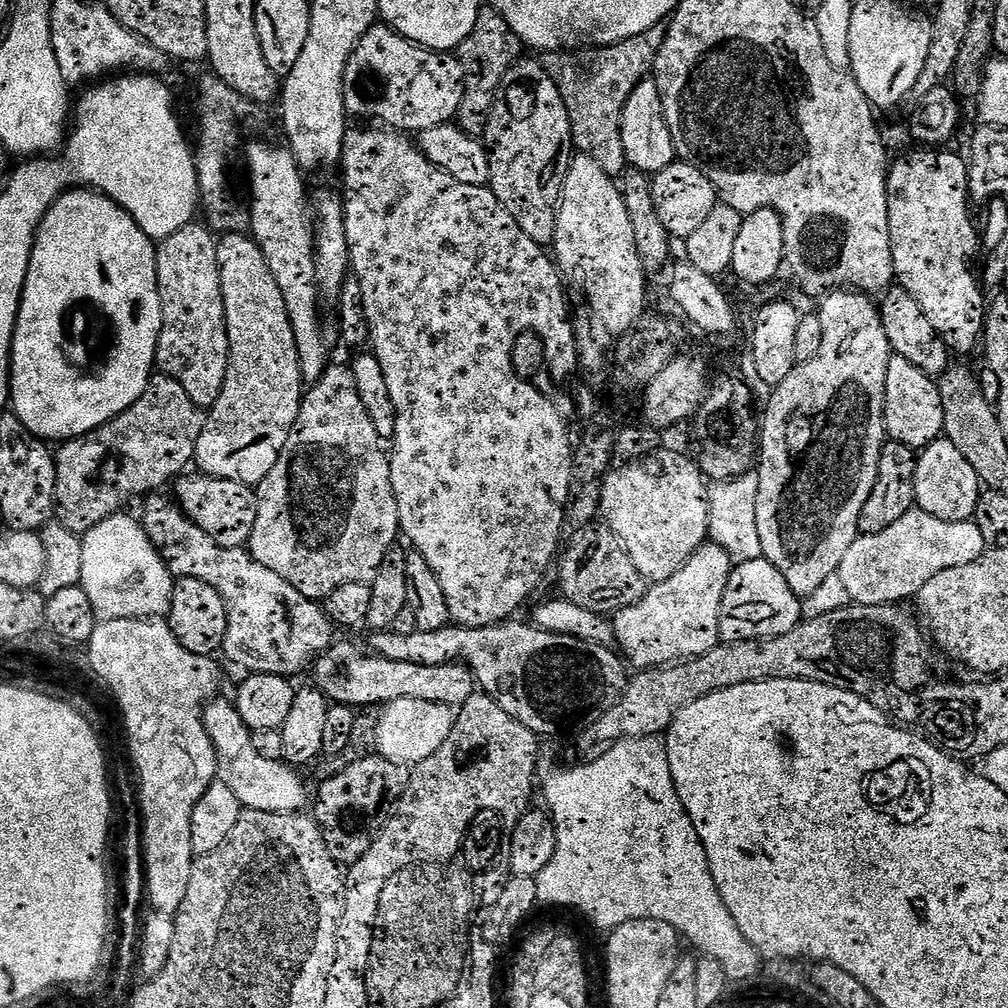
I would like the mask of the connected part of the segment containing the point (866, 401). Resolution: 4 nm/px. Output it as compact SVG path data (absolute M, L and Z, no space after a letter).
M860 298L864 300L824 300L818 309L818 315L822 322L822 346L818 346L818 352L809 360L802 360L796 363L794 370L790 370L790 374L786 374L786 378L781 384L775 385L771 389L772 397L768 400L768 409L762 412L762 419L758 424L758 506L756 513L758 514L758 538L762 538L762 556L763 559L769 560L774 566L778 566L778 570L782 574L782 578L786 578L786 582L790 582L790 590L794 590L794 594L801 598L814 594L814 590L818 590L818 586L822 586L822 582L826 582L826 578L837 575L840 570L840 562L842 554L849 549L850 542L856 540L860 532L860 519L862 518L862 506L866 506L866 498L870 498L870 490L874 490L874 482L878 478L878 462L880 455L886 443L886 429L884 426L884 403L886 402L886 370L890 366L890 358L894 355L892 344L888 340L888 335L884 329L884 323L880 317L880 309L877 301L872 298Z

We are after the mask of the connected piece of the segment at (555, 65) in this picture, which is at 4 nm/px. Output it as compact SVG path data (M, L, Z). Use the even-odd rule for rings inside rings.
M657 26L629 40L619 40L616 44L580 46L584 48L577 52L552 50L545 55L548 57L543 57L544 67L562 94L568 120L572 123L575 147L581 153L592 156L610 177L619 177L619 172L626 168L620 125L624 103L634 86L645 79L655 65L664 34L665 29Z

